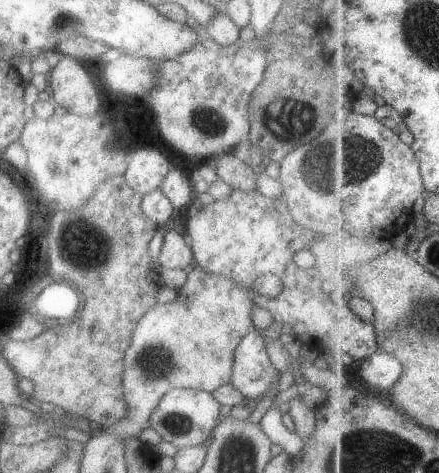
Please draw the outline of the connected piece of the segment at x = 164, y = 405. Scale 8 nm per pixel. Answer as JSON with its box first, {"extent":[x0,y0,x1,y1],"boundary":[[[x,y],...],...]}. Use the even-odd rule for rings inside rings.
{"extent":[150,389,220,449],"boundary":[[[198,389],[168,390],[156,404],[154,412],[150,414],[150,428],[154,430],[162,440],[172,444],[176,449],[202,445],[214,431],[220,418],[220,404],[210,396],[209,392]]]}

